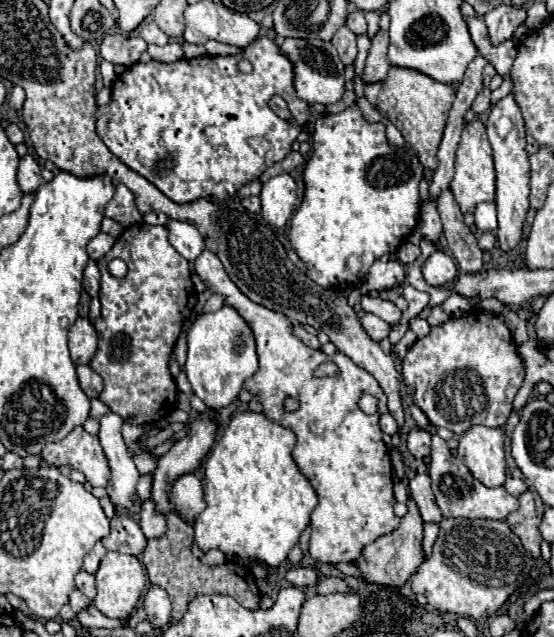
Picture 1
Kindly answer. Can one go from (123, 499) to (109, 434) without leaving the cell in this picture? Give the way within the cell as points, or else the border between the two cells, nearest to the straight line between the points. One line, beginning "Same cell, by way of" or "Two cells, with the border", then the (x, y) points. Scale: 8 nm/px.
Same cell, by way of (125, 466)

